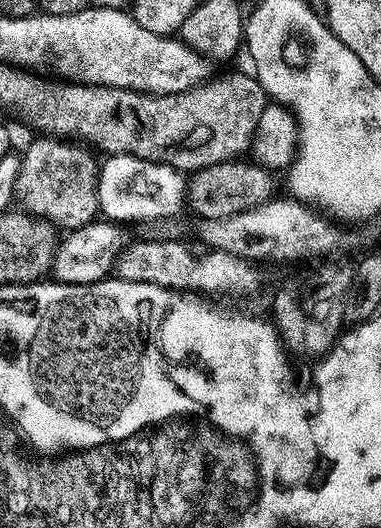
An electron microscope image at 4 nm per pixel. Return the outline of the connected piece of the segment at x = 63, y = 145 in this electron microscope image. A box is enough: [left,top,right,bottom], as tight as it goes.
[16,137,100,229]

